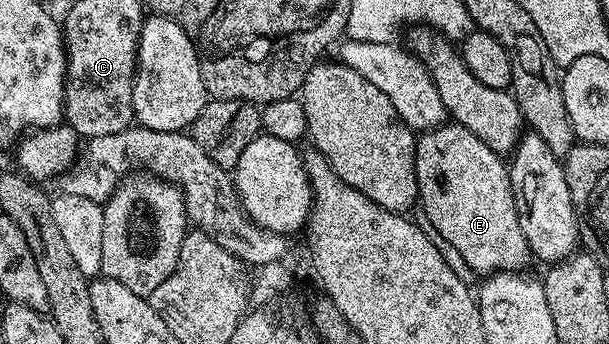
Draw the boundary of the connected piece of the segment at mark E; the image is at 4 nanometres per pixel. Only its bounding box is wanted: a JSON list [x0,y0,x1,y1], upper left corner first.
[416,121,533,277]

